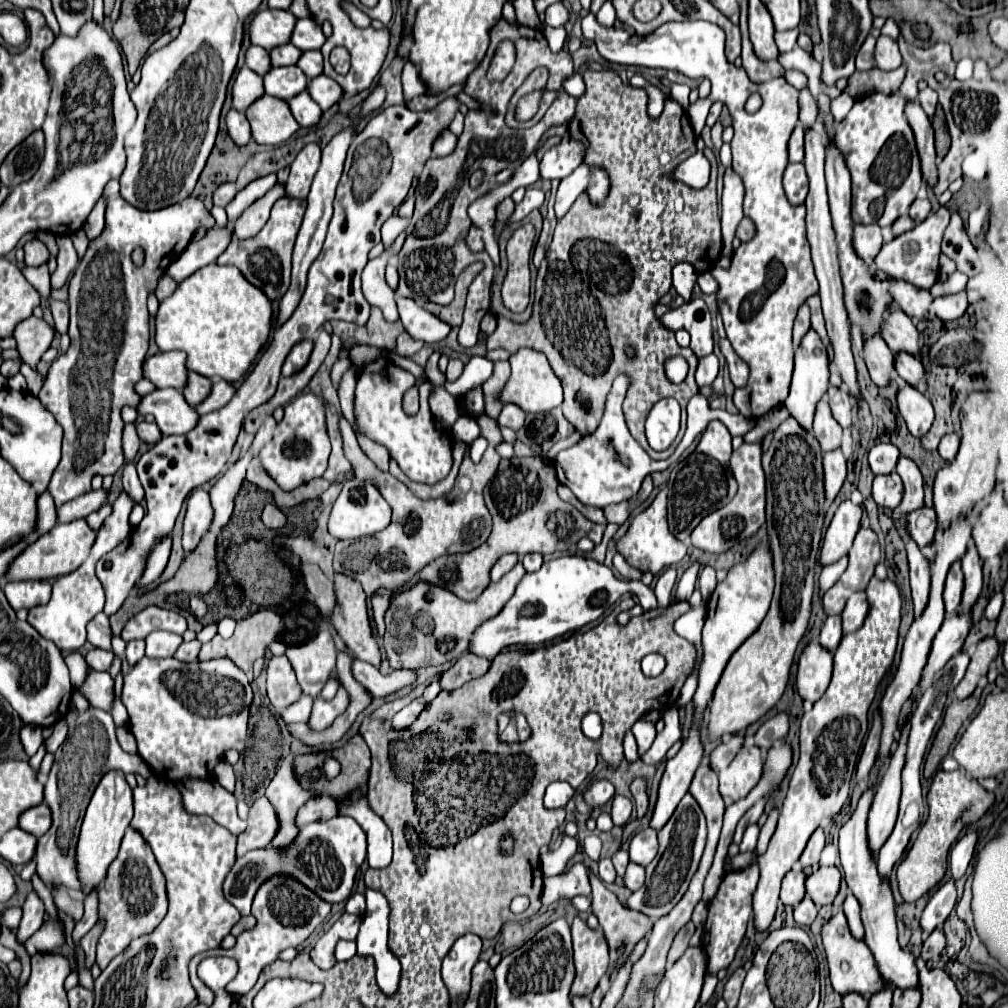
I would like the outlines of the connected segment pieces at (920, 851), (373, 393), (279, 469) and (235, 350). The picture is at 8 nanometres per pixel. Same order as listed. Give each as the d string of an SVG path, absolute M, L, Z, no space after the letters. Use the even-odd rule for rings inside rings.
M939 769L935 773L931 789L927 793L927 805L929 805L927 823L919 829L919 835L913 847L897 867L899 891L905 901L917 901L921 895L931 891L943 879L951 845L961 837L961 833L969 825L974 824L973 819L981 819L985 815L985 811L991 807L993 801L995 801L995 795L985 791L975 779L967 779L961 769L951 773Z
M379 357L377 361L363 365L363 369L357 375L355 421L365 437L383 445L389 451L389 455L399 463L401 471L411 481L435 485L441 479L445 479L453 467L453 433L437 427L435 415L429 409L429 382L419 387L419 413L413 417L405 415L405 411L401 409L401 397L412 386L412 380L416 380L415 377L391 363L389 357Z
M301 393L285 405L285 417L273 435L273 441L267 443L259 459L267 473L285 489L291 491L313 477L321 477L327 469L327 459L331 453L331 443L325 429L325 409L319 397L313 393Z
M211 263L179 283L171 299L159 303L155 341L161 351L185 351L187 369L205 377L239 383L263 353L273 333L273 303L237 267Z

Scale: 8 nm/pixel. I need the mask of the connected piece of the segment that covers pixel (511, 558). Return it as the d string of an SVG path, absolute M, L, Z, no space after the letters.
M509 553L509 555L503 555L491 569L491 581L499 581L505 573L509 573L515 565L517 565L519 557L515 553Z

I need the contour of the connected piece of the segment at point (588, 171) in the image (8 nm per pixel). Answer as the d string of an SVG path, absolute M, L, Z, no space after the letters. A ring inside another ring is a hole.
M581 165L571 173L569 177L561 179L557 201L555 201L555 213L557 217L563 217L575 199L589 189L589 199L593 205L603 205L609 195L609 173L603 167L589 167Z

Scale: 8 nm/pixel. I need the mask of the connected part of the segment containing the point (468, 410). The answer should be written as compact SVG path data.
M482 386L467 391L467 395L461 397L461 405L463 405L463 411L467 417L477 419L477 417L485 415L485 397Z

